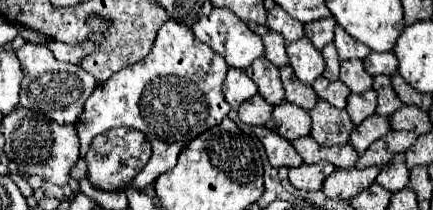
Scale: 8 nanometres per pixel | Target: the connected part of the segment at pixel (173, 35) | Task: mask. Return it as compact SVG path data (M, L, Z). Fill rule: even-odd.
M175 20L165 22L155 38L151 54L143 60L115 72L107 82L99 84L85 102L85 110L77 120L77 132L81 140L81 156L71 168L75 180L87 178L85 154L91 140L111 128L127 126L143 132L153 146L151 160L125 188L145 190L161 172L171 170L177 164L179 152L201 132L221 124L229 114L229 104L223 98L221 84L225 80L227 62L221 54L211 50L207 44L195 38L191 28L177 24Z

